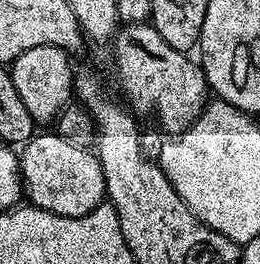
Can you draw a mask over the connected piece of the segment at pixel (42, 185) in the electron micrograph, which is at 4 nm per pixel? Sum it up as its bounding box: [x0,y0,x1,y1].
[19,132,106,218]

